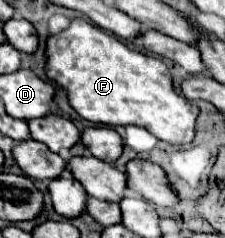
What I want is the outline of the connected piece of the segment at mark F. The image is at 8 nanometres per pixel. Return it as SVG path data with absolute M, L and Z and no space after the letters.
M75 18L71 26L47 40L47 66L45 72L51 80L55 80L61 88L69 92L69 102L75 112L93 122L103 126L141 126L147 128L153 136L167 144L183 146L189 144L195 136L195 120L199 116L199 108L189 104L189 100L181 98L173 88L173 78L165 62L153 56L145 56L141 52L129 50L121 40L107 34L95 24L89 24L83 18Z

